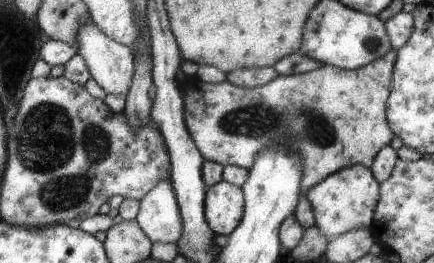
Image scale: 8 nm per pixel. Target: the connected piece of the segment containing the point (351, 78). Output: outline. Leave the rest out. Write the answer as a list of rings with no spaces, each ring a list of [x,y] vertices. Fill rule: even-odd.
[[[396,49],[370,62],[360,69],[342,69],[324,65],[312,72],[294,75],[278,75],[272,82],[254,88],[232,85],[230,82],[207,84],[196,75],[183,82],[184,124],[203,154],[203,180],[208,188],[223,181],[223,169],[227,165],[240,166],[250,171],[260,152],[270,148],[286,148],[300,156],[304,162],[300,187],[306,194],[324,178],[354,165],[371,168],[380,150],[390,144],[395,132],[387,120],[387,101],[392,93],[392,76],[396,65]]]

